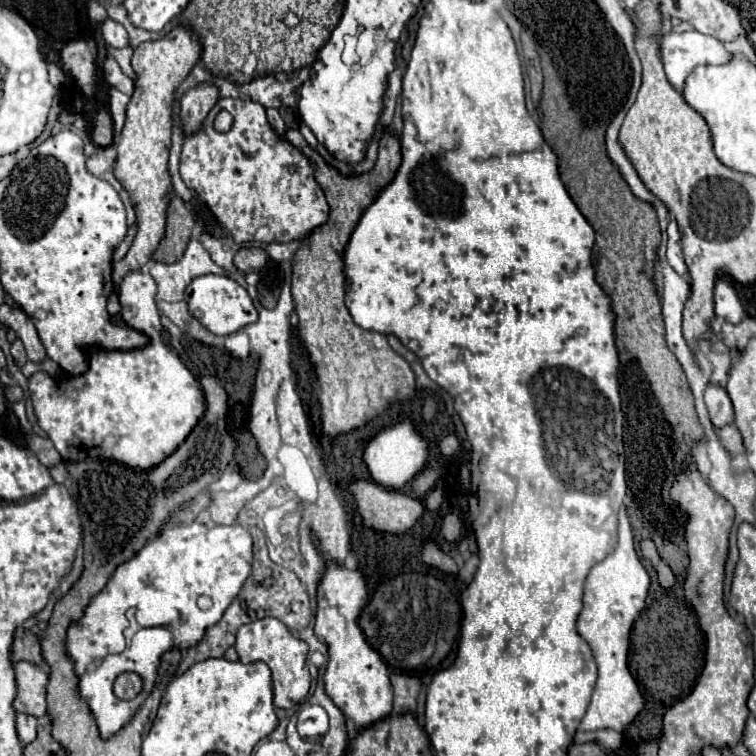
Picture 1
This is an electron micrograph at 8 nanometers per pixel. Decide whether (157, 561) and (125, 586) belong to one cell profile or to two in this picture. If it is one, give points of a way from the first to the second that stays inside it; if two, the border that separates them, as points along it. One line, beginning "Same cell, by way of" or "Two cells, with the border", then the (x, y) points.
Same cell, by way of (145, 558)

